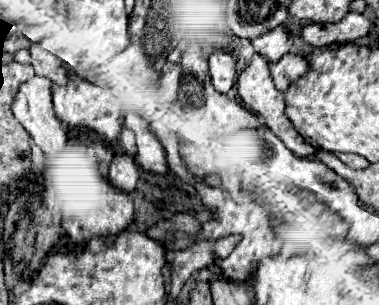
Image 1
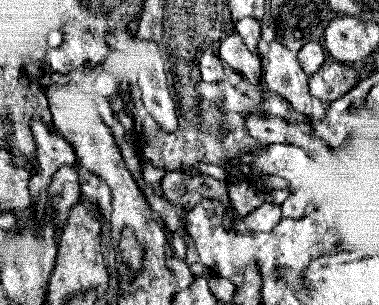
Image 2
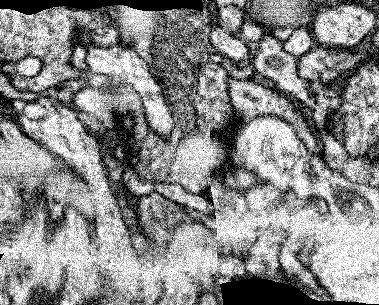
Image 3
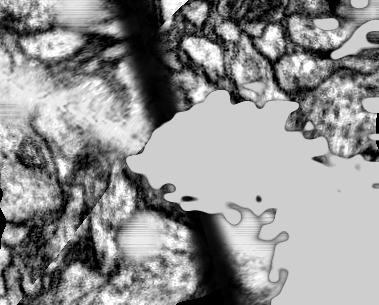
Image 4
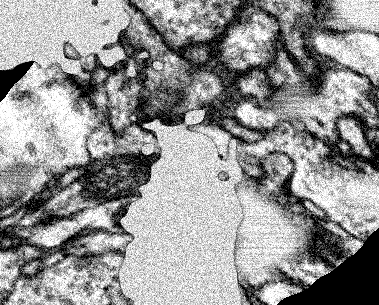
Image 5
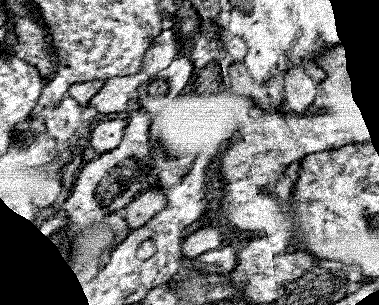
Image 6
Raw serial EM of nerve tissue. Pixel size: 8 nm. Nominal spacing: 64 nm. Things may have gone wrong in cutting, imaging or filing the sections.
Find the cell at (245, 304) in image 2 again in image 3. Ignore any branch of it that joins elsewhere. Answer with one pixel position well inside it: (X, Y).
(261, 262)

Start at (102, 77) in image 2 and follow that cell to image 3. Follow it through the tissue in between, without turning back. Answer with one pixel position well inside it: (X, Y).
(95, 101)

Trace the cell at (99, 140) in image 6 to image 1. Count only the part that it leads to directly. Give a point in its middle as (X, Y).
(222, 68)

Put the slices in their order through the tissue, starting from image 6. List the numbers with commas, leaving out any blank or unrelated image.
6, 5, 1, 4, 3, 2

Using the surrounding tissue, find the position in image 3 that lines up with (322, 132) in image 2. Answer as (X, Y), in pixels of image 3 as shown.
(312, 109)

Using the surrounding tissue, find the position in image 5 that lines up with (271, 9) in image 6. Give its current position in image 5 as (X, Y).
(50, 116)

